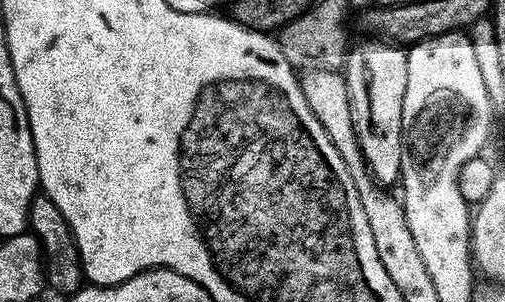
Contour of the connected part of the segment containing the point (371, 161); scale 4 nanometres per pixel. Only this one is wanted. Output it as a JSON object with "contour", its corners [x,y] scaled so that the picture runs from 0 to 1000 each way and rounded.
{"contour":[[[727,126],[713,146],[697,142],[675,228],[679,268],[691,298],[691,371],[699,377],[699,430],[707,444],[707,470],[715,483],[715,510],[735,583],[754,616],[776,616],[792,606],[794,497],[798,447],[794,444],[794,351],[802,351],[802,272],[810,272],[806,228],[806,159],[756,126]]]}

